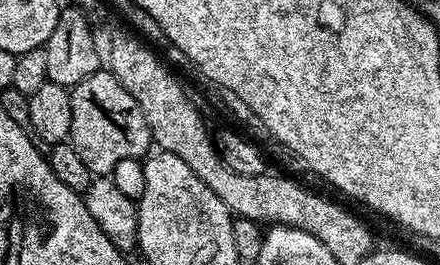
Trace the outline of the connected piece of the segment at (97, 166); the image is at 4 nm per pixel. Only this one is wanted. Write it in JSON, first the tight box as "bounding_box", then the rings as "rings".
{"bounding_box":[68,70,153,177],"rings":[[[101,70],[90,74],[90,78],[78,82],[71,93],[68,140],[80,159],[77,161],[88,168],[93,177],[107,177],[118,162],[140,160],[149,155],[153,143],[146,114],[142,114],[138,102],[134,102],[126,86],[122,86],[112,72]]]}

